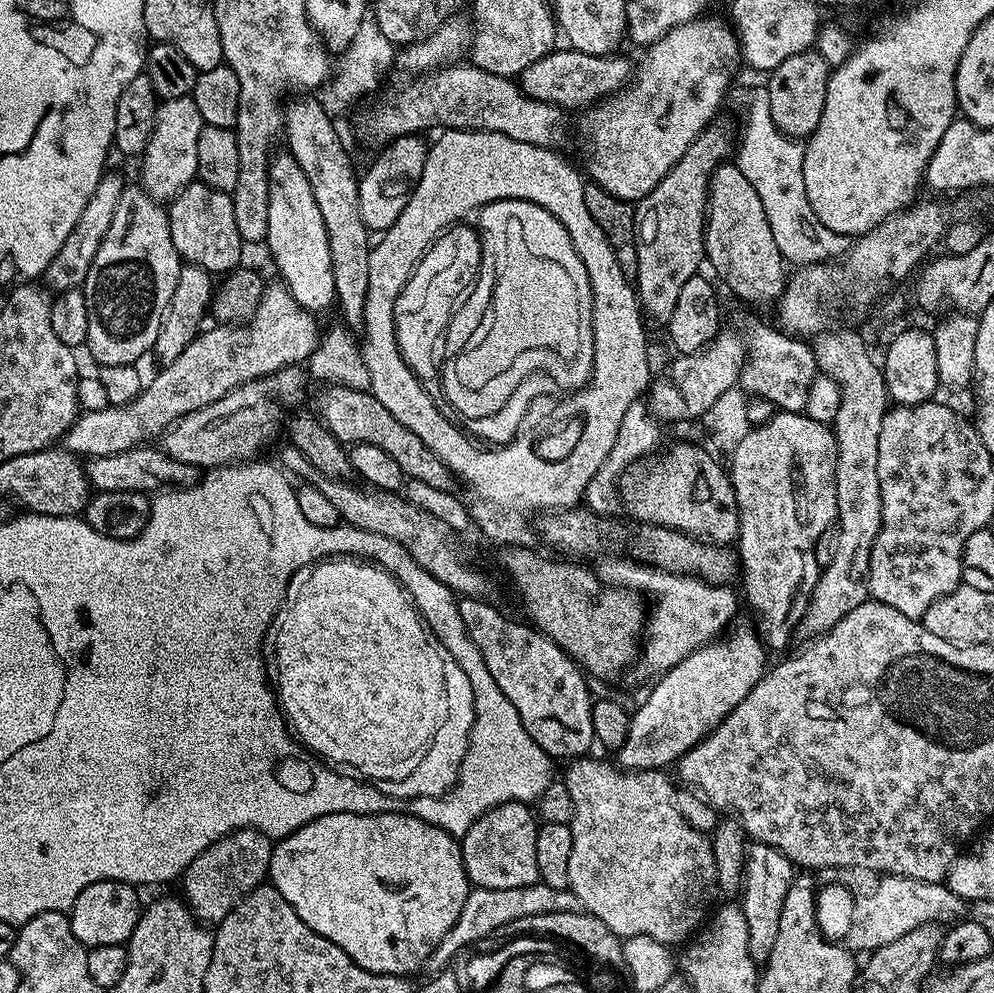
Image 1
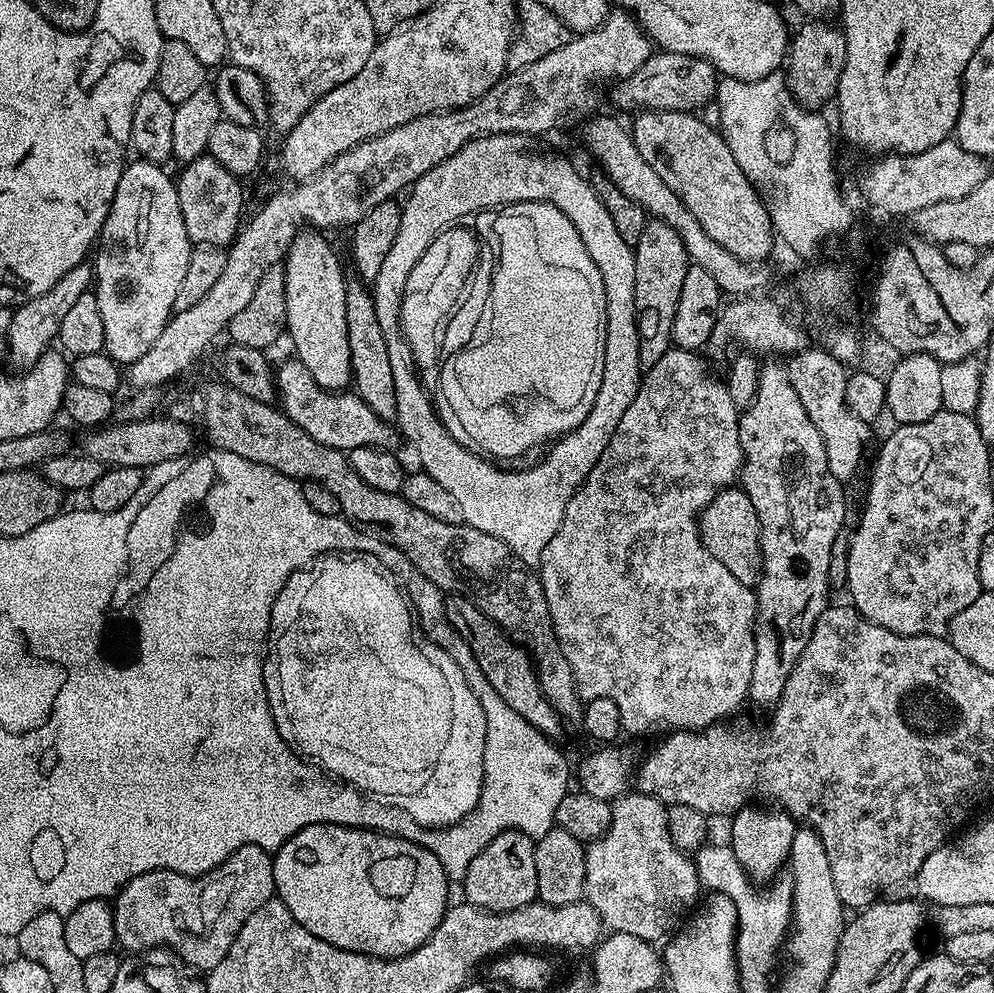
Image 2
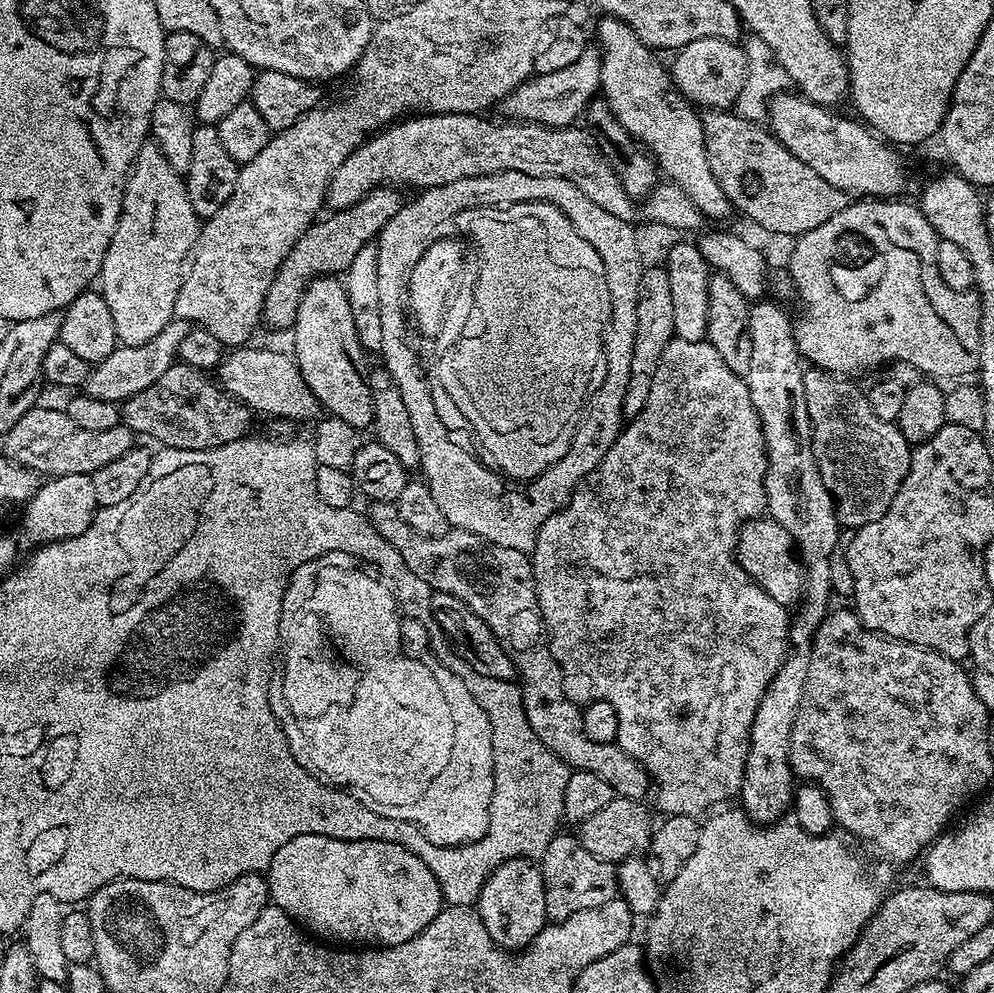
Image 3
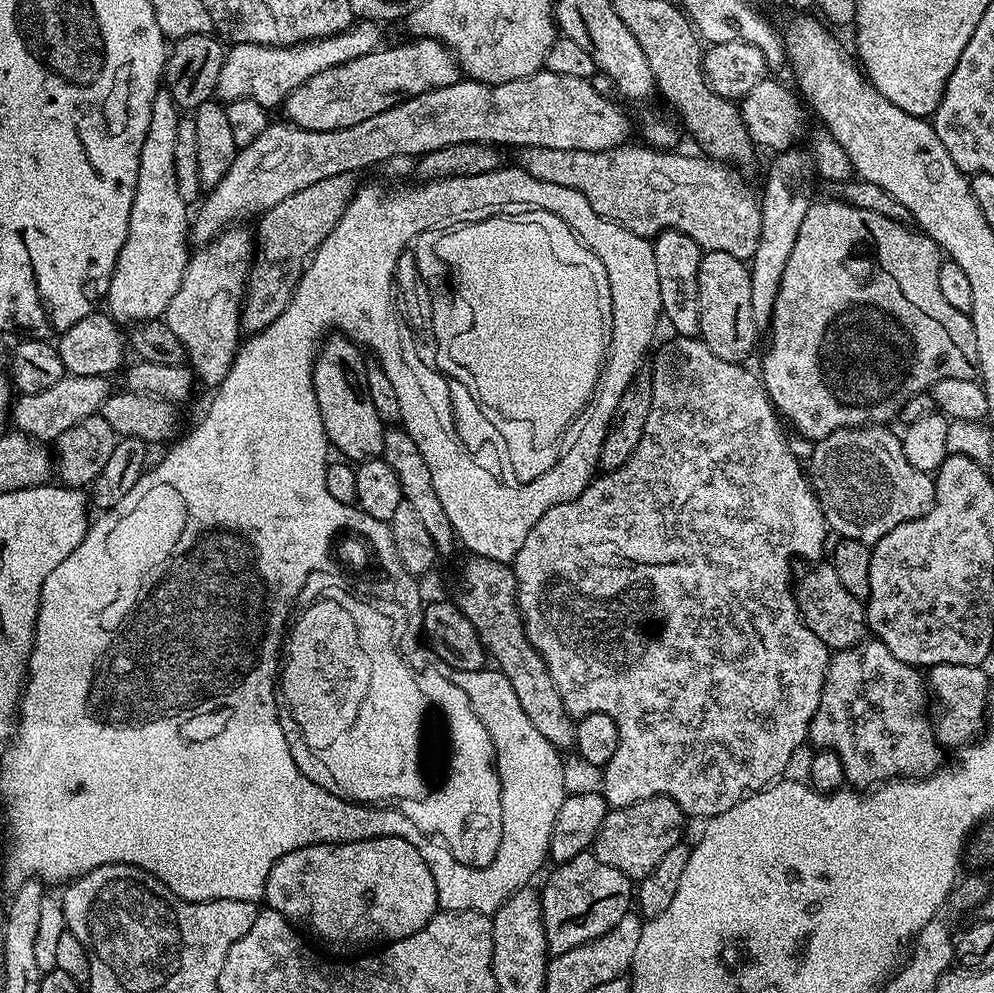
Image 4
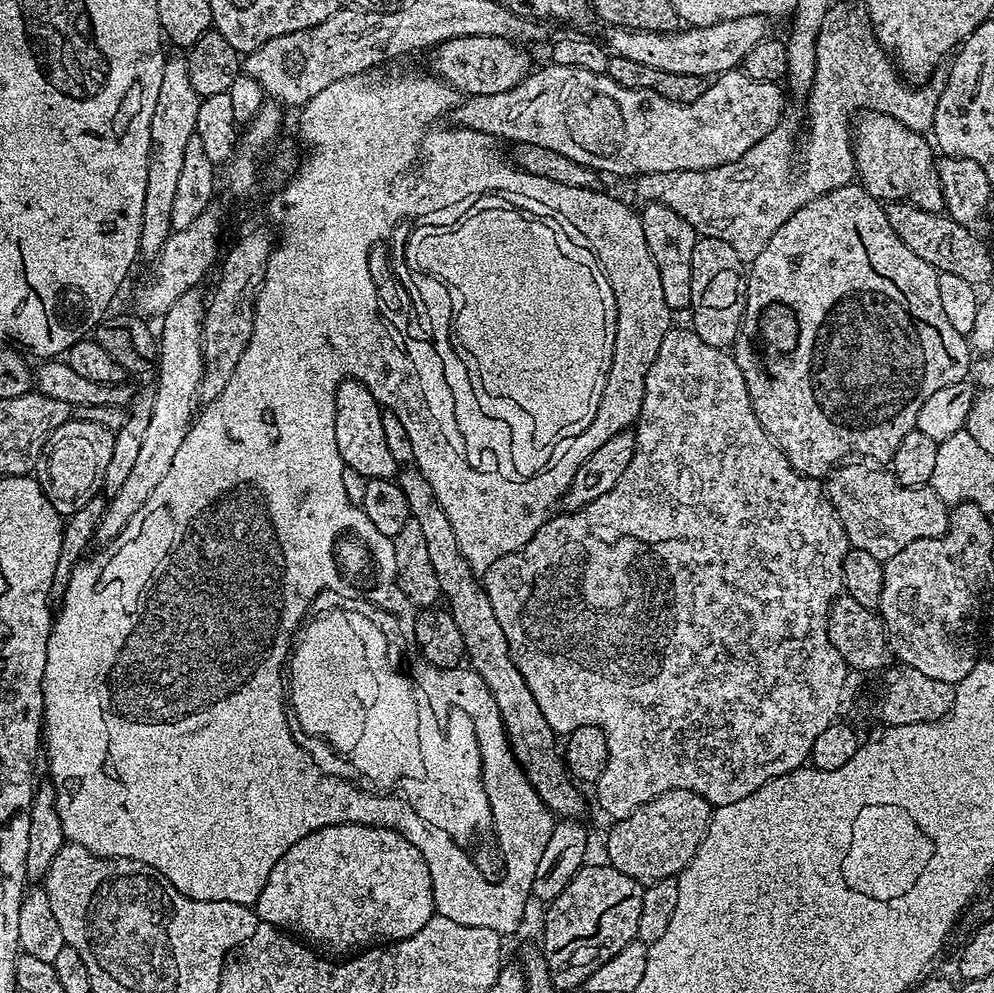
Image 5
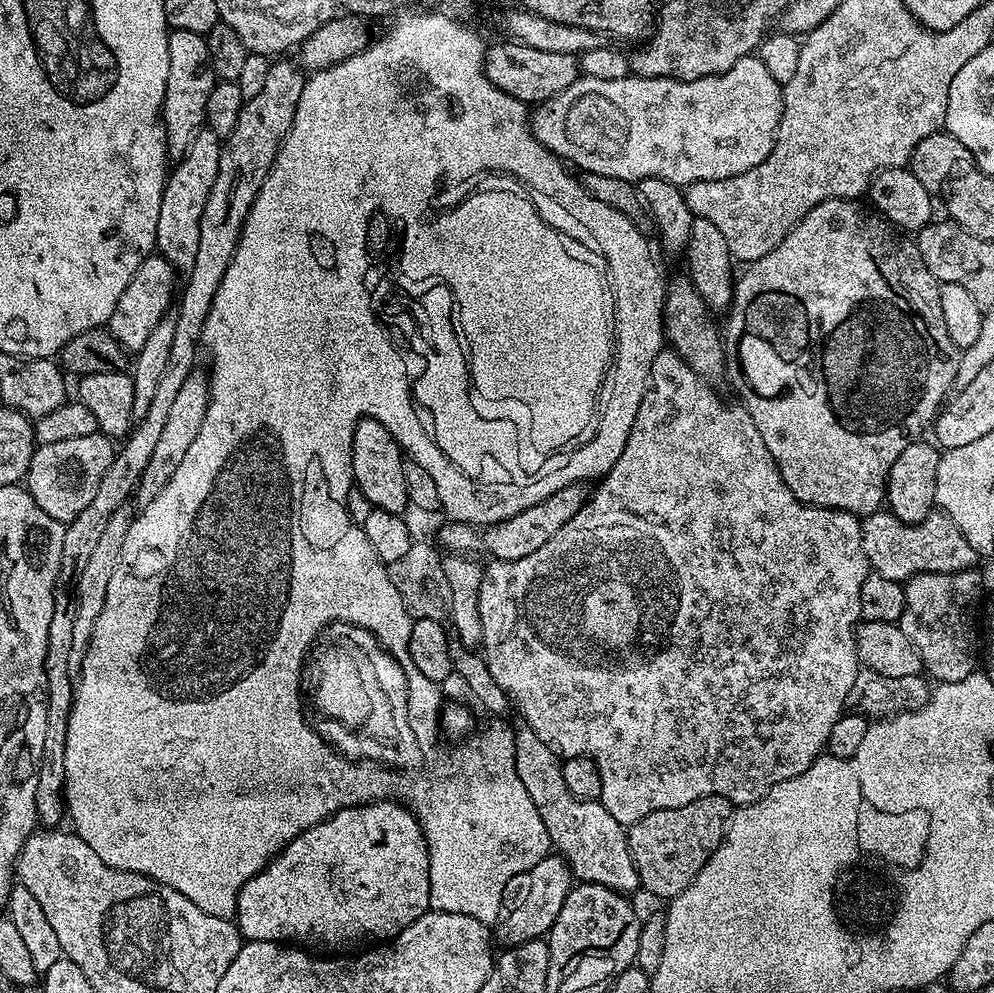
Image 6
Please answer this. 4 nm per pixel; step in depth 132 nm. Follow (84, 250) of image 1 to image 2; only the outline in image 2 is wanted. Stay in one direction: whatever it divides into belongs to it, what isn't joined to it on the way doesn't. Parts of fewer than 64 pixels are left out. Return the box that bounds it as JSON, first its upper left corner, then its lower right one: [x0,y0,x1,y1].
[8,262,94,370]

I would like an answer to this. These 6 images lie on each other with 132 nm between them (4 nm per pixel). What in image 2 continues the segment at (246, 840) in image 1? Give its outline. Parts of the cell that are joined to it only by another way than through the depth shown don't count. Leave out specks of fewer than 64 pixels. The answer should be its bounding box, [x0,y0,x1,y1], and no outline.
[112,844,274,974]

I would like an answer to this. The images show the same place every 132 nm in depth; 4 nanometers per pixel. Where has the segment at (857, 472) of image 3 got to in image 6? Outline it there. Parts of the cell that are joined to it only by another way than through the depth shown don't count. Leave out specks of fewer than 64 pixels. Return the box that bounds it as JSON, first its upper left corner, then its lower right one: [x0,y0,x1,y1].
[862,510,978,582]

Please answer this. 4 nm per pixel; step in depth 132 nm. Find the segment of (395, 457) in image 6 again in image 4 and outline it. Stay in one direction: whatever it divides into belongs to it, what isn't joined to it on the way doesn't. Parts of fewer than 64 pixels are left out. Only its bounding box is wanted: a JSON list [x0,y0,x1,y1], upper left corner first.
[312,334,386,462]

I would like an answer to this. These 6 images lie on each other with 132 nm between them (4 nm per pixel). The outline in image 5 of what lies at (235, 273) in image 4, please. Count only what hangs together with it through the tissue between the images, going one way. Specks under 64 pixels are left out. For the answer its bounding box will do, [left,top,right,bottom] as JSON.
[94,290,205,545]

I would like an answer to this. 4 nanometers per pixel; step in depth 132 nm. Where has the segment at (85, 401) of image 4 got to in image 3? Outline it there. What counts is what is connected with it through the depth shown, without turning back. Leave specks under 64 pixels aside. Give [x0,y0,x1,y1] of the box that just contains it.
[83,318,189,405]

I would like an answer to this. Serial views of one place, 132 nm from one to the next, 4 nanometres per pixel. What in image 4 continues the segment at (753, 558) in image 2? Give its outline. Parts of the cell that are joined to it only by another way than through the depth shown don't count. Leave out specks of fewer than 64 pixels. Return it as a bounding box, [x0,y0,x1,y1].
[794,562,866,650]

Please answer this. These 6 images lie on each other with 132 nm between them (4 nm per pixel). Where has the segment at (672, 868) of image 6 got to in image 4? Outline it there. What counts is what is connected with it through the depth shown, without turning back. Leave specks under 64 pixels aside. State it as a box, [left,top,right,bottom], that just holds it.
[590,796,686,882]

